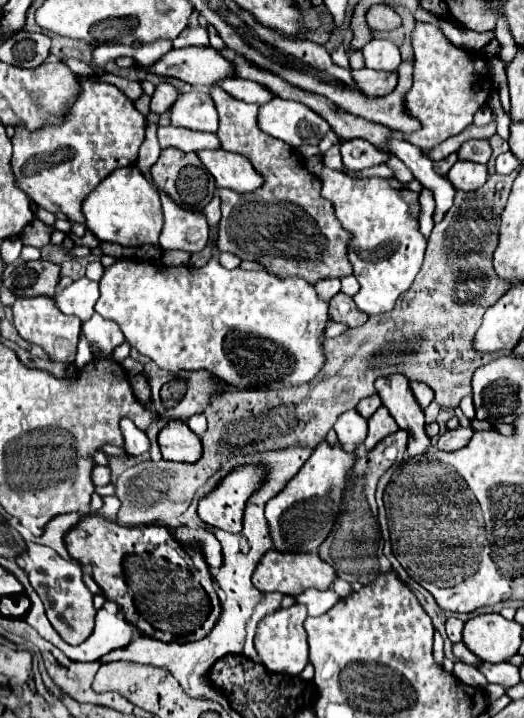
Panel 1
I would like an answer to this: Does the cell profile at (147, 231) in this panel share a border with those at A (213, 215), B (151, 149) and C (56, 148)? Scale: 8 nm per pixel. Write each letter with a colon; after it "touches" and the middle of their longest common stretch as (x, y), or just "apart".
A: apart
B: touches (141, 172)
C: touches (97, 185)

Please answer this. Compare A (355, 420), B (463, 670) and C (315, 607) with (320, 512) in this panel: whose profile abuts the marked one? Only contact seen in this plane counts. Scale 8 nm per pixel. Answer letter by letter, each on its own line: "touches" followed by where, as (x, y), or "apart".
A: touches (344, 450)
B: apart
C: apart

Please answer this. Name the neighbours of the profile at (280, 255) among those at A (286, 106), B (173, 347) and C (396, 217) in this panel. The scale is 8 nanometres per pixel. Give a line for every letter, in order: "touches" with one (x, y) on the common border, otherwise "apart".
A: touches (271, 135)
B: touches (289, 276)
C: touches (338, 221)

